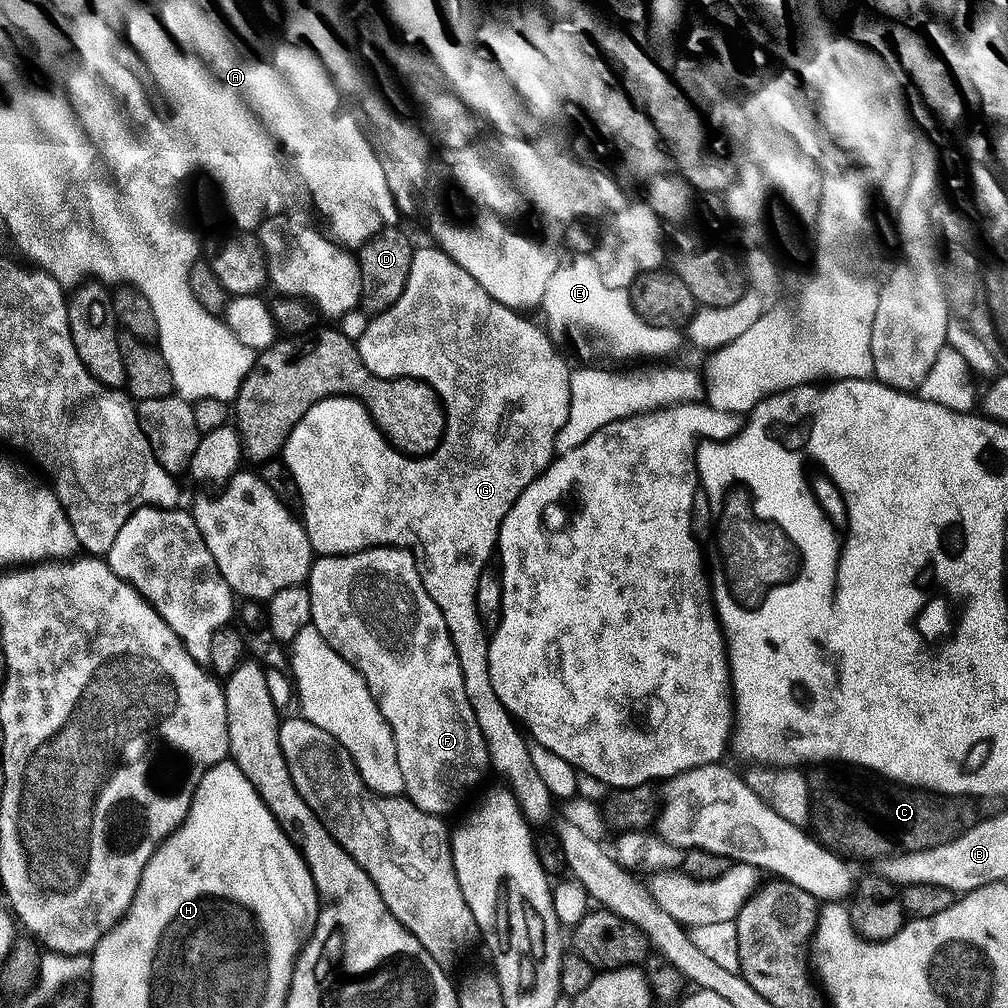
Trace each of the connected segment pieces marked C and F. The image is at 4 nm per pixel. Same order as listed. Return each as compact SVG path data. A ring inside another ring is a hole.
M824 762L807 773L808 810L816 809L816 788L832 792L836 800L844 800L856 816L864 816L864 824L872 832L880 832L880 857L895 856L897 852L921 852L934 846L954 842L956 835L966 834L978 821L1001 811L998 796L945 796L939 792L926 792L906 784L897 784L878 776L866 768L843 762Z
M391 546L363 548L360 552L351 552L345 556L322 556L313 559L312 569L308 571L306 587L310 594L311 627L316 628L318 634L322 634L322 638L326 638L329 646L347 664L354 666L358 670L358 674L362 674L370 694L380 707L382 718L386 718L386 722L394 734L394 746L398 754L398 770L402 770L402 782L404 783L403 795L423 812L445 814L444 812L450 811L479 782L484 768L489 767L488 751L486 742L482 738L482 730L478 730L478 722L474 722L474 710L470 710L470 698L466 698L466 686L462 686L462 666L458 666L458 654L452 645L446 618L442 618L442 610L438 610L434 598L430 598L430 594L426 594L426 586L420 577L416 559L408 549Z

